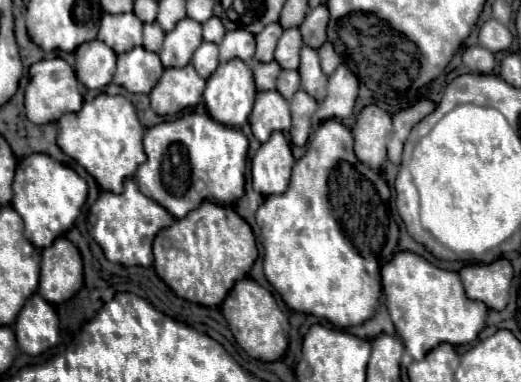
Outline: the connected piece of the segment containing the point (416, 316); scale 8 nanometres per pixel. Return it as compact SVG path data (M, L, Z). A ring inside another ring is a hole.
M401 251L383 265L381 275L391 321L413 359L421 359L421 355L439 343L471 343L485 327L485 317L489 313L487 305L467 299L457 273L443 271L411 251Z

